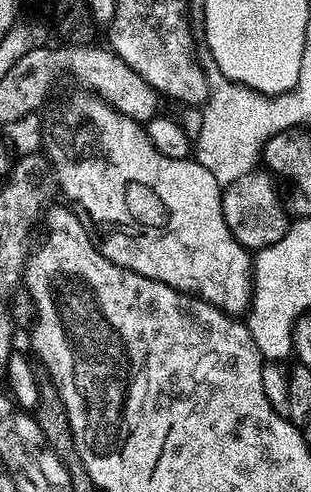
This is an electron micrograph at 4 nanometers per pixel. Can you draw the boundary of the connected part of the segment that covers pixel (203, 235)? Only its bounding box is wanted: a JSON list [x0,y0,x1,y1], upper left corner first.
[45,93,253,317]

